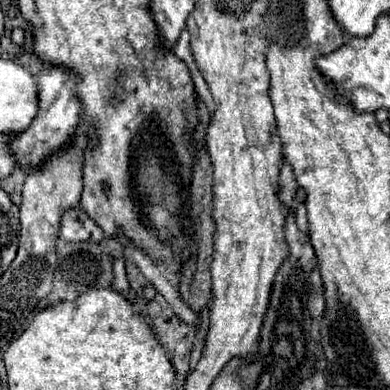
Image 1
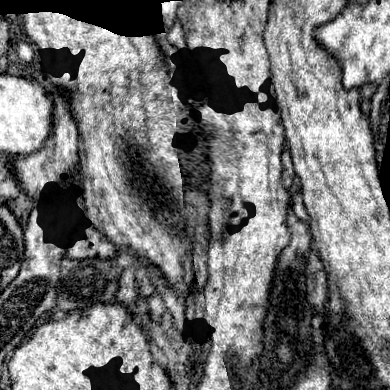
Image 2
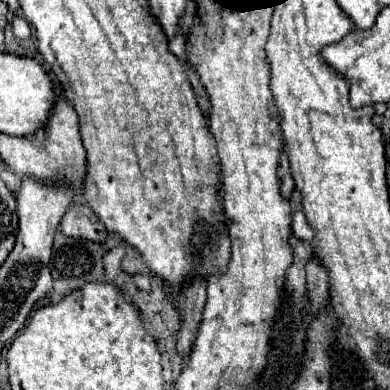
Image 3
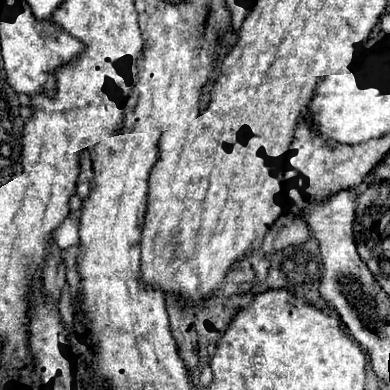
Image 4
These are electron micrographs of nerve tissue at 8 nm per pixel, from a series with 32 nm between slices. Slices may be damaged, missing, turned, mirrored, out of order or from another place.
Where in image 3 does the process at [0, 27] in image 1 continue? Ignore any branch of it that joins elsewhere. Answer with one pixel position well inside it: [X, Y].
[0, 14]

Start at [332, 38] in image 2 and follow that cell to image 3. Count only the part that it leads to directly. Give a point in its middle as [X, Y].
[373, 60]

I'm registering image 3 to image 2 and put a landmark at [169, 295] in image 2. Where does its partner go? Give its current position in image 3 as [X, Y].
[157, 277]

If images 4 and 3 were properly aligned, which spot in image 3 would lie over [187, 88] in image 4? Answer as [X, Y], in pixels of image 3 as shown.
[220, 94]

